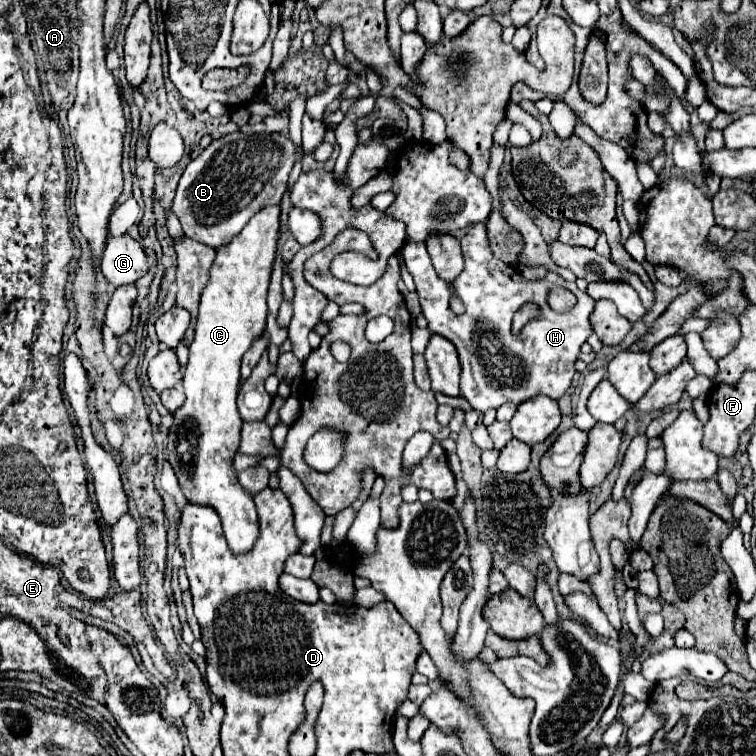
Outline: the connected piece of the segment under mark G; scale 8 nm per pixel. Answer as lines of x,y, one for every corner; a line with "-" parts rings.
131,236
109,238
107,248
101,258
101,272
113,286
135,284
149,270
147,256
139,242

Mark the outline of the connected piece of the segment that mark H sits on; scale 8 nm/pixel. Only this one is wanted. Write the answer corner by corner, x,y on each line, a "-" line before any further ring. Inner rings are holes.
473,224
467,234
461,240
461,254
465,260
465,268
463,274
459,274
459,278
453,282
453,288
447,286
441,278
437,278
433,266
431,266
431,258
427,254
425,242
409,242
405,244
405,248
401,250
405,264
409,268
409,272
413,274
415,286
417,286
417,294
419,294
419,302
421,302
421,310
429,322
429,328
435,334
445,336
449,342
455,344
457,354
459,354
459,362
461,362
461,396
479,412
485,412
489,408
499,408
501,404
513,402
513,404
521,404
525,400
531,400
535,396
549,396
553,400
559,400
571,386
573,374
575,374
575,358
579,354
581,344
587,340
587,336
591,334
591,324
589,324
589,314
593,312
593,298
589,298
587,292
581,292
577,288
575,282
567,282
563,280
559,274
555,272
547,272
547,276
543,280
525,280
521,276
521,272
505,262
501,262
499,258
493,256
491,246
489,246
489,238
487,238
487,230
485,224
-
551,284
563,284
569,286
571,292
575,292
577,296
577,304
569,310
569,312
553,312
547,304
547,292
551,288
-
451,292
457,292
459,298
463,300
465,312
463,314
455,314
449,306
449,298
-
527,302
533,302
541,314
533,320
529,320
521,332
515,336
511,332
511,320
513,314

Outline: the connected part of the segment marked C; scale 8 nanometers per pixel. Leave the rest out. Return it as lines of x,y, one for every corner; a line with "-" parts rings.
267,206
265,210
259,210
245,224
245,228
233,238
231,244
217,248
217,256
211,266
211,280
201,296
195,340
189,346
189,364
187,364
185,376
183,376
187,400
175,412
175,420
169,430
169,444
167,444
169,464
181,484
181,490
183,490
187,502
205,504
205,506
215,508
215,512
221,518
229,548
235,554
249,552
259,536
259,520
257,520
257,510
255,510
253,498
239,484
237,472
233,466
233,454
239,450
241,424
243,424
235,400
237,400
237,392
239,392
241,356
249,350
251,342
265,332
267,290
269,290
269,278
273,272
273,264
277,258
279,216
281,216
281,206

